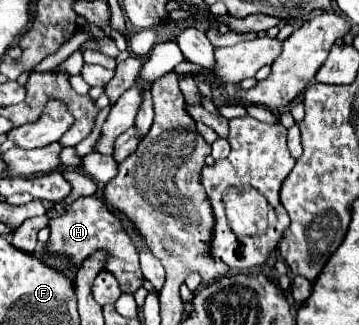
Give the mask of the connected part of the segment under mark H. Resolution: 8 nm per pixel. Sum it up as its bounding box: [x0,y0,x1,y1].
[45,195,143,293]

